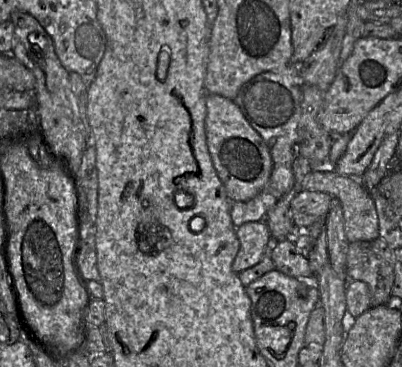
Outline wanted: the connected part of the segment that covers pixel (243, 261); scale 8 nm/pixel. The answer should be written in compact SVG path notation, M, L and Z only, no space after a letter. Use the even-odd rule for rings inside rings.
M264 221L247 222L236 228L240 241L239 251L232 264L232 269L241 273L257 265L272 245L272 237Z

